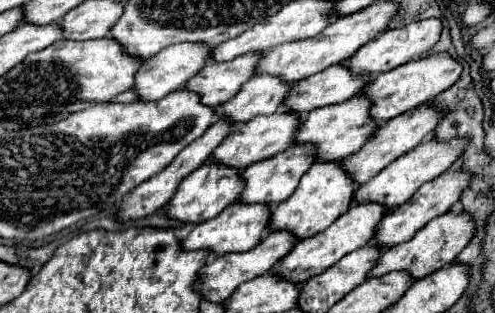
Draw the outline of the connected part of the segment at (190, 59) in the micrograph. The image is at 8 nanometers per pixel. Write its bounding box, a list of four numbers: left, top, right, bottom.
[133,43,211,101]

